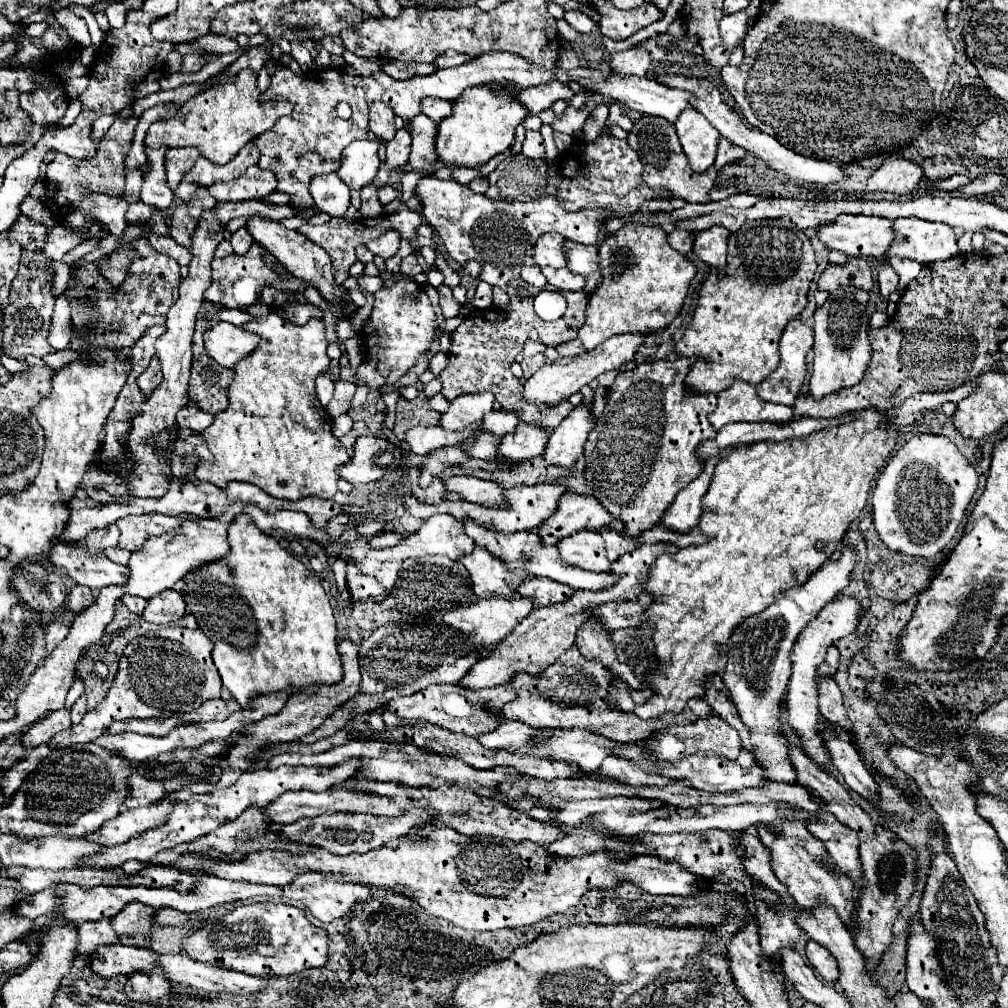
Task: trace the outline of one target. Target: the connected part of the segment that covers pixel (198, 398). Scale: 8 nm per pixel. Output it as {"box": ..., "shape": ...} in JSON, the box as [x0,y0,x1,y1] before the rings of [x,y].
{"box":[190,302,234,414],"shape":[[[204,302],[202,312],[198,316],[198,326],[194,332],[192,352],[194,352],[194,364],[192,364],[192,376],[190,376],[190,400],[194,400],[202,410],[210,414],[218,414],[228,406],[228,388],[234,382],[234,370],[224,368],[216,364],[204,348],[202,334],[206,330],[206,322],[202,322],[204,314],[218,314],[224,306]]]}

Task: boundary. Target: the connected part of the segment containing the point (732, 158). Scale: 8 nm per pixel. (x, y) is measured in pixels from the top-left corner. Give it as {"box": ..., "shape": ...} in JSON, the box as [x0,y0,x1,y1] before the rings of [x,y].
{"box":[714,138,746,170],"shape":[[[720,138],[714,168],[716,168],[716,170],[722,170],[724,166],[728,166],[728,164],[734,164],[734,162],[742,160],[744,156],[746,156],[746,150],[744,150],[744,148],[738,148],[738,146],[730,144],[730,140],[726,140],[726,138]]]}

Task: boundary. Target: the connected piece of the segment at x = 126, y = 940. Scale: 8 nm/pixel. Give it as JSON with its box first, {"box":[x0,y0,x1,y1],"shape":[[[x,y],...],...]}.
{"box":[112,902,152,948],"shape":[[[130,902],[126,904],[126,908],[122,908],[122,912],[118,912],[112,918],[112,924],[118,936],[124,936],[122,944],[150,948],[150,938],[142,936],[142,924],[146,924],[146,914],[148,916],[152,914],[152,910],[146,908],[146,904]]]}

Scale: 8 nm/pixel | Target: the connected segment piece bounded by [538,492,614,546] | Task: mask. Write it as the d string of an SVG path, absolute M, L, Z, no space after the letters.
M566 492L558 500L558 508L550 520L542 522L538 534L542 544L552 546L564 536L572 536L580 530L600 530L608 526L614 518L594 500L592 496L582 496L574 492Z

